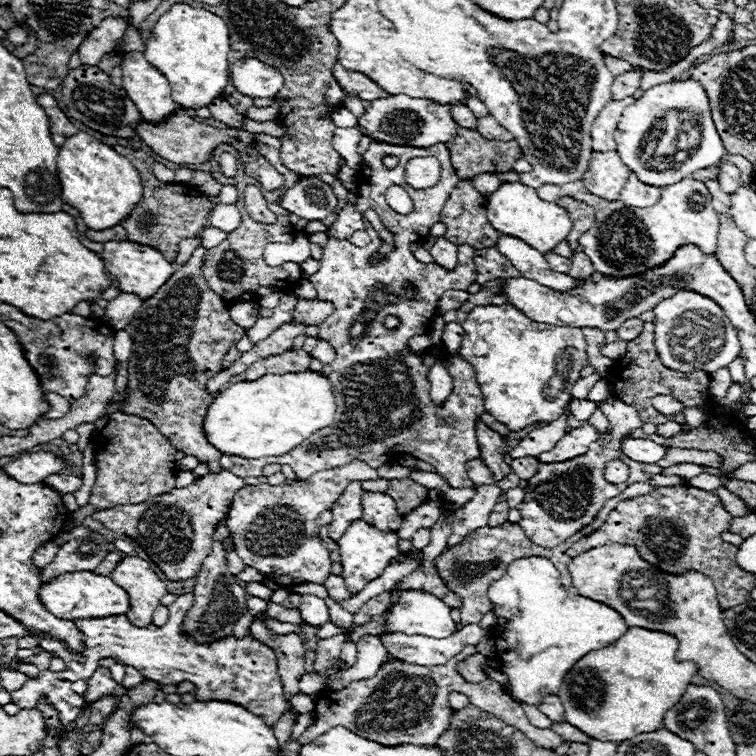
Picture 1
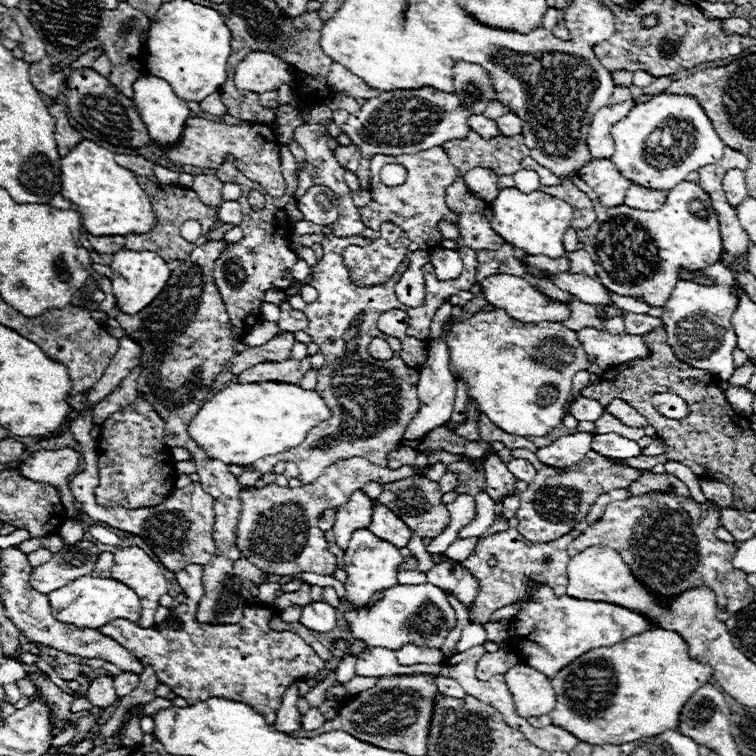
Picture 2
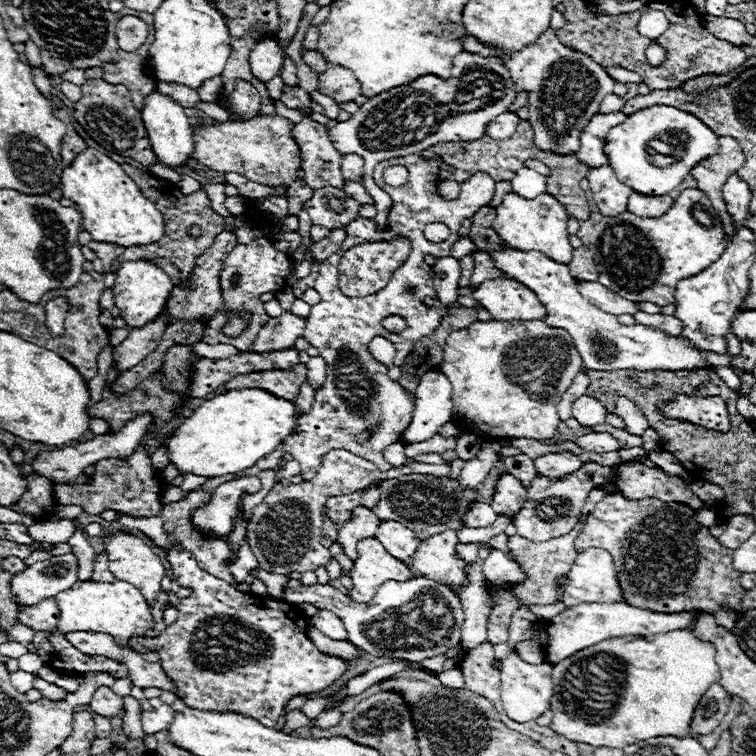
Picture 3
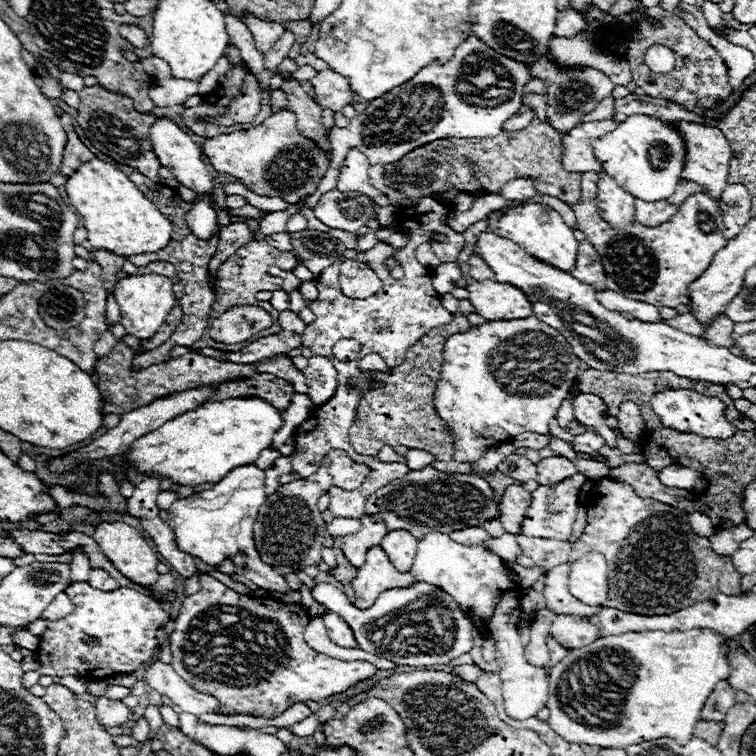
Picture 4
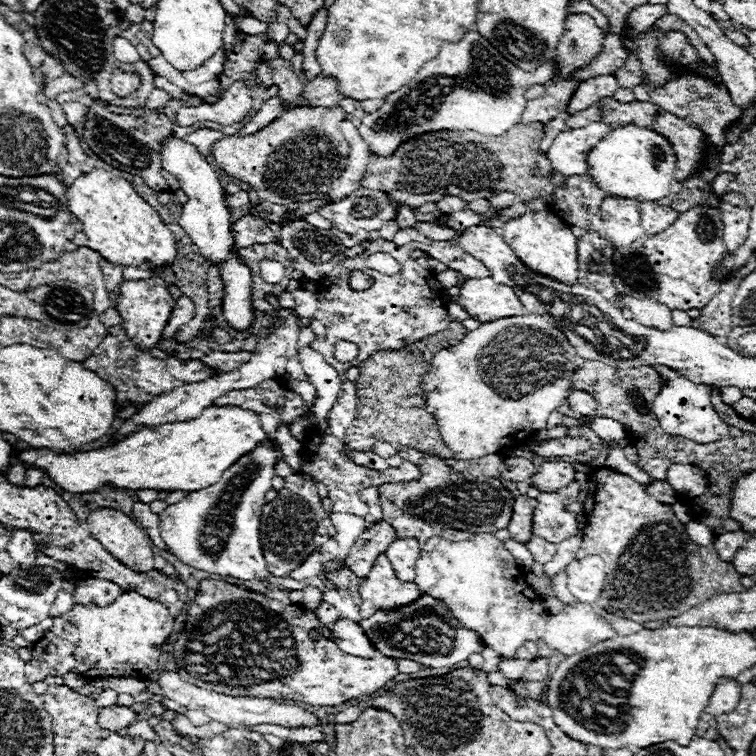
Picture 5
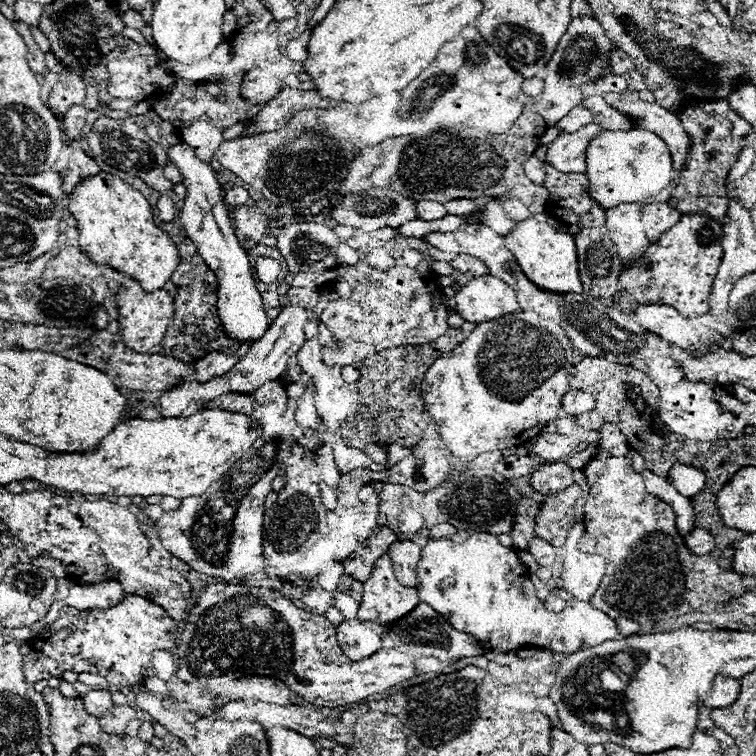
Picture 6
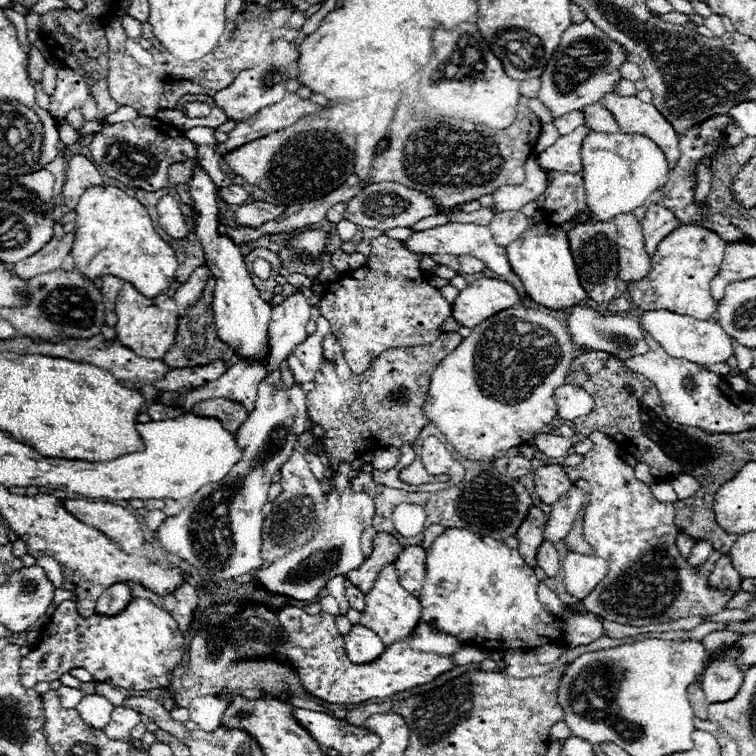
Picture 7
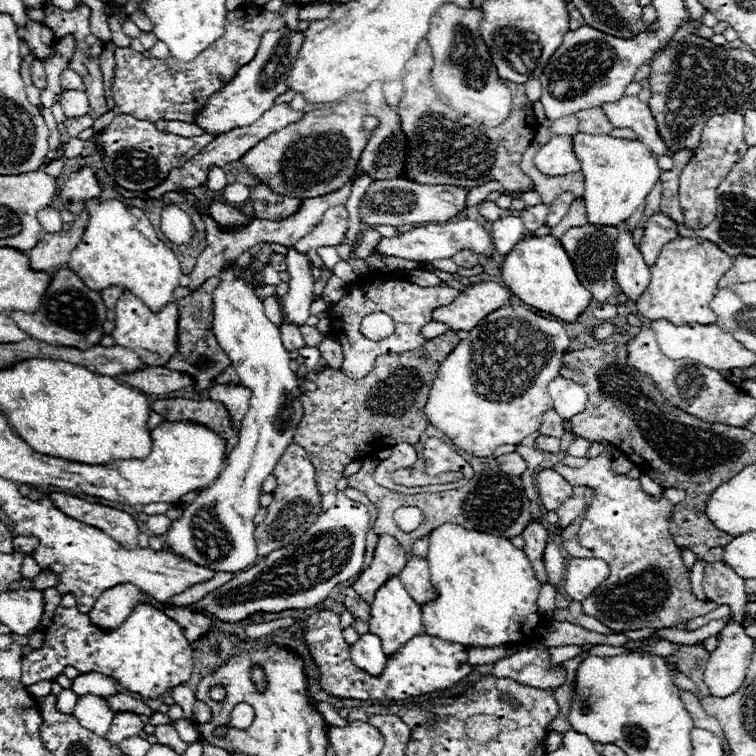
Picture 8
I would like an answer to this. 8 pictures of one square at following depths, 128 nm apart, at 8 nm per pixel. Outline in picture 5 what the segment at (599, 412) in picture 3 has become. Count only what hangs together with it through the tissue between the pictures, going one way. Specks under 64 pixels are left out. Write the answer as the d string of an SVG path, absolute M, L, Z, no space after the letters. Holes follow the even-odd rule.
M575 390L570 394L568 400L572 410L579 411L583 416L594 416L596 414L597 401L587 392ZM615 444L611 448L605 467L626 474L636 480L636 482L640 482L640 484L652 480L646 472L640 470L634 463L626 459L623 448L619 444Z

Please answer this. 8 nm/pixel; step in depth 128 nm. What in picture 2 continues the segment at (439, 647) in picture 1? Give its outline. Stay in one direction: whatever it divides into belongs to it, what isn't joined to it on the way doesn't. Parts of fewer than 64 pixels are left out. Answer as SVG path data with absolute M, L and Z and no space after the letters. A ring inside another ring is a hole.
M468 624L454 648L452 654L460 654L460 652L466 652L468 648L472 646L478 646L478 644L484 644L486 642L486 630L482 624ZM406 644L400 650L394 652L398 662L402 666L412 666L412 664L442 664L448 656L442 650L434 650L428 646L414 646Z

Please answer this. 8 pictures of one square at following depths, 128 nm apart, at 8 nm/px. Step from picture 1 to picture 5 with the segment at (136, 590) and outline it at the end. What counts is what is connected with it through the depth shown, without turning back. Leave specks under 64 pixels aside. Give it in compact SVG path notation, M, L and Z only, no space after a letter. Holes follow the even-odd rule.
M100 508L94 510L86 520L88 532L122 564L130 566L136 572L150 572L154 570L154 552L150 548L150 538L142 528L138 528L126 514L112 510L112 508Z

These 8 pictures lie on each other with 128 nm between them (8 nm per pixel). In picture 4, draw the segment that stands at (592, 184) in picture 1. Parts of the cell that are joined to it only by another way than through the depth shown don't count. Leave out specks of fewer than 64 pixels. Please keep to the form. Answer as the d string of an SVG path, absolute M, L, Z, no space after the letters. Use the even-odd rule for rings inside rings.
M604 172L598 174L598 214L612 226L628 226L634 222L634 198Z

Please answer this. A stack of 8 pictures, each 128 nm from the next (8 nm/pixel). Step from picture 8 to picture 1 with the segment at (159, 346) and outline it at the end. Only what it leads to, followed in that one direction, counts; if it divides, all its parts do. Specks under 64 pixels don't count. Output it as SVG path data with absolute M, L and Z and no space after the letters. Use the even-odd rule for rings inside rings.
M130 240L104 242L102 260L108 266L108 272L120 284L120 290L138 294L142 300L148 300L152 294L156 294L156 290L174 274L172 262L168 262L158 250L154 250L152 246L146 246L146 244L130 242Z

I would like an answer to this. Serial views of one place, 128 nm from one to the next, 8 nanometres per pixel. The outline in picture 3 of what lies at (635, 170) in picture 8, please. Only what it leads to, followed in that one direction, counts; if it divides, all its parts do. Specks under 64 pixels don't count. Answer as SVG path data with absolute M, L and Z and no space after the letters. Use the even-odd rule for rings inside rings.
M658 104L658 106L642 108L634 114L630 114L626 122L614 126L608 132L606 154L608 154L608 164L614 168L620 182L626 182L626 186L630 186L632 190L636 190L640 194L656 196L656 194L668 194L670 190L674 190L694 166L698 166L704 158L718 154L718 136L708 126L704 126L704 122L700 118L696 118L694 114L678 110L674 106ZM666 134L686 136L684 156L676 164L670 164L666 168L658 168L658 166L650 164L650 160L648 160L650 158L648 142L654 138L666 136Z

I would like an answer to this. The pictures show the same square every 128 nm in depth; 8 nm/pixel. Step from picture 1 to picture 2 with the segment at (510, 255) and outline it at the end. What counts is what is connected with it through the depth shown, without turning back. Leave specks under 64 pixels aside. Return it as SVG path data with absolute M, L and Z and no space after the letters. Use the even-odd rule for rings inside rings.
M554 274L550 278L550 282L554 286L558 286L560 290L564 292L570 292L572 296L576 296L578 300L586 302L586 304L608 304L612 302L606 288L598 282L598 280L592 280L588 278L586 274Z

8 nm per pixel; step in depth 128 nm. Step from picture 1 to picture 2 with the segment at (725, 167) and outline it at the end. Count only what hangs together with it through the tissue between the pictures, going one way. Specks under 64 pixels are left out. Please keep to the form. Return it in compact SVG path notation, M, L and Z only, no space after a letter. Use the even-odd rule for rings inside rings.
M728 170L722 178L722 190L730 202L730 206L738 206L744 196L748 196L746 180L742 170Z

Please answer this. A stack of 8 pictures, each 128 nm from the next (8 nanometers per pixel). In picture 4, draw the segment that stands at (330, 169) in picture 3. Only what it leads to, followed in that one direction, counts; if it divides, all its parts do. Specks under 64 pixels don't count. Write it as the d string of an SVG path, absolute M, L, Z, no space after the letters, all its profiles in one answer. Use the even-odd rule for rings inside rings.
M284 82L280 88L288 94L288 110L296 112L296 118L298 118L296 124L300 134L314 140L318 148L330 152L332 150L330 142L324 138L324 124L320 116L322 108L302 90L298 82Z

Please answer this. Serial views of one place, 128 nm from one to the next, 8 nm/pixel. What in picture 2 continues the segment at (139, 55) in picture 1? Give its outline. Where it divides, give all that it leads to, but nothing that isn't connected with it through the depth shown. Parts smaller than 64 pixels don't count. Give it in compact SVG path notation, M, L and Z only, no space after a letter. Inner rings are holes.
M144 72L142 76L136 78L134 88L134 106L140 112L144 124L148 126L150 138L154 142L158 142L160 146L172 146L172 142L176 142L176 138L180 138L180 130L186 122L186 118L190 116L190 108L182 98L176 98L176 94L172 92L172 86L168 82L164 82L158 76L152 76L150 72Z

